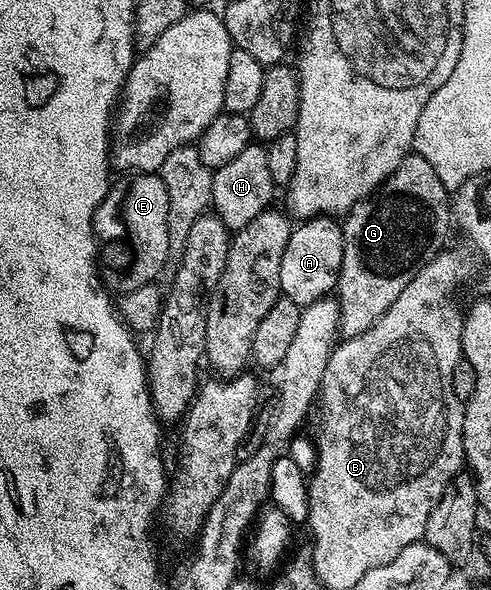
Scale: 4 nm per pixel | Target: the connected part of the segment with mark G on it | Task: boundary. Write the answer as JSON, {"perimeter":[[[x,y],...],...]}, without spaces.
{"perimeter":[[[415,151],[408,154],[398,163],[384,184],[370,197],[349,209],[342,221],[344,246],[342,247],[342,267],[340,282],[336,284],[335,296],[340,303],[340,337],[362,335],[386,311],[390,311],[390,303],[402,295],[402,291],[418,275],[418,271],[427,261],[433,261],[437,253],[445,248],[444,240],[448,237],[448,221],[450,225],[450,190],[438,179],[434,167],[426,163]]]}

